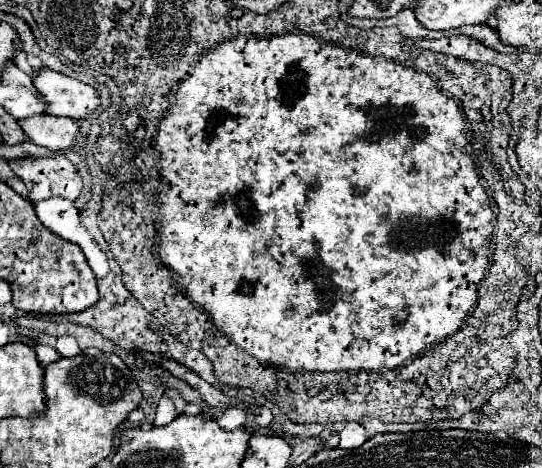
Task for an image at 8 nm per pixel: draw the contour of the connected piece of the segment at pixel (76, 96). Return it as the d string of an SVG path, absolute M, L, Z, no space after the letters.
M39 68L33 76L33 84L39 94L47 98L47 114L79 120L99 108L99 94L95 88L55 70Z

